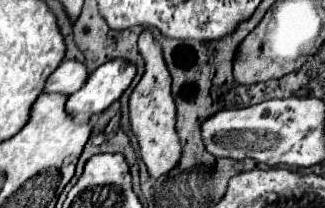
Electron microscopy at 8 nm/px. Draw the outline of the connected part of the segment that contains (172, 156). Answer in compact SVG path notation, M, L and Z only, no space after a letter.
M144 30L140 34L138 48L146 60L146 72L130 96L130 124L132 124L134 136L140 142L140 156L150 176L158 178L162 174L168 174L172 168L176 168L178 160L182 158L182 144L174 128L176 126L176 102L172 98L172 76L166 68L162 46L154 40L150 30Z

